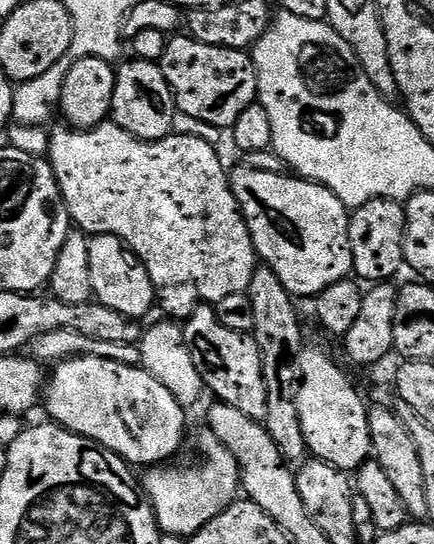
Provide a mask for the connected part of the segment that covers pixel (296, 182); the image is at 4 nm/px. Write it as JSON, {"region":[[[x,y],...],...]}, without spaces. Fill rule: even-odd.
{"region":[[[240,164],[235,171],[232,169],[229,177],[231,180],[231,191],[235,193],[239,211],[243,213],[243,218],[247,221],[249,236],[255,245],[255,253],[258,261],[265,264],[273,272],[277,272],[277,280],[281,280],[281,284],[285,284],[285,288],[292,296],[299,300],[302,300],[302,298],[307,298],[307,300],[314,299],[315,295],[325,292],[325,288],[329,288],[329,284],[337,284],[352,273],[353,252],[351,251],[351,245],[349,244],[349,224],[351,223],[349,210],[348,207],[341,204],[341,200],[337,200],[337,196],[333,196],[333,192],[329,192],[329,188],[325,188],[320,182],[309,182],[306,178],[292,176],[287,172],[274,174],[273,172],[258,170],[257,168],[253,168],[246,164]]]}

